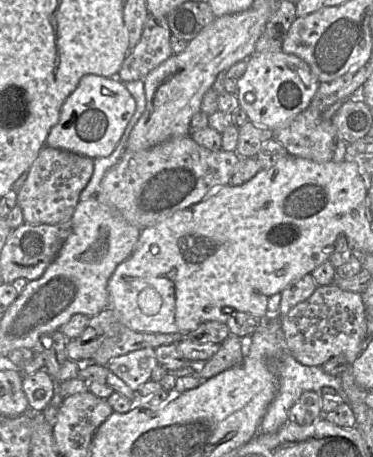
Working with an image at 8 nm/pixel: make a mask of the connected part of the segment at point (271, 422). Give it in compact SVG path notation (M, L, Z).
M283 352L282 355L274 361L274 373L278 381L278 390L262 419L259 427L260 433L272 434L277 432L287 421L289 421L289 411L291 407L306 391L320 392L323 387L332 387L338 392L342 402L347 403L339 375L329 375L324 372L321 366L303 365L300 362L297 362L289 352Z

